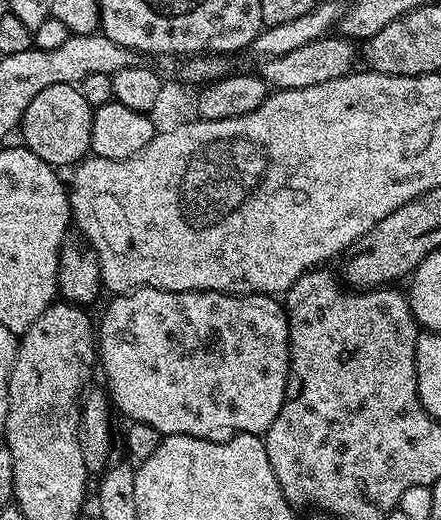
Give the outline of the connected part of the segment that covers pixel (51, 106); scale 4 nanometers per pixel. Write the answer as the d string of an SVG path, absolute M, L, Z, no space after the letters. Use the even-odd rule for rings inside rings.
M53 84L37 92L37 96L33 96L33 104L25 108L21 123L22 145L41 156L41 160L45 160L50 166L74 167L88 157L94 115L94 109L89 100L81 96L78 85Z

